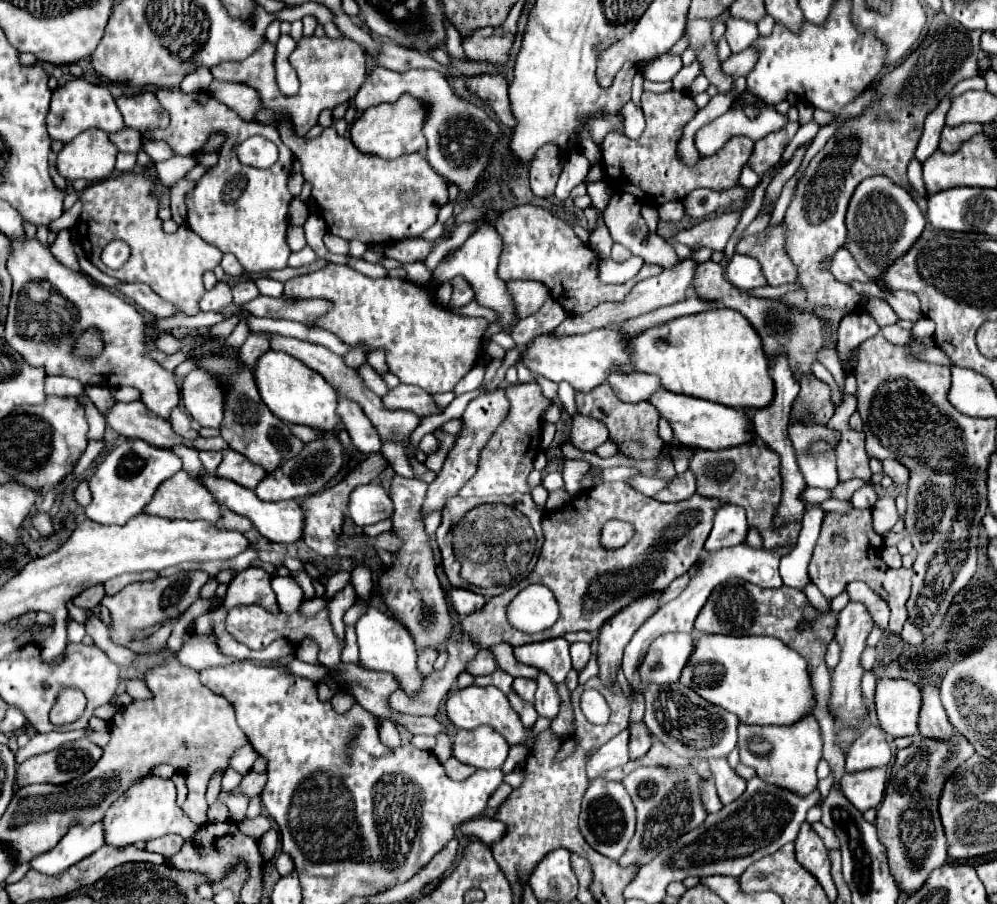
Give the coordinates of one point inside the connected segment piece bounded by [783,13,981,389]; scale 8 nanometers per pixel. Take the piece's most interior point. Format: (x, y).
(876, 142)

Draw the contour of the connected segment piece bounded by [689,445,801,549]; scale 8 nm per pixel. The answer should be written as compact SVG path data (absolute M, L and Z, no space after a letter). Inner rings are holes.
M741 445L721 451L697 451L689 463L697 477L697 493L705 497L719 497L727 503L737 503L747 511L749 525L755 525L763 537L765 549L797 545L801 523L787 525L785 529L771 529L771 517L781 499L779 457L765 445Z

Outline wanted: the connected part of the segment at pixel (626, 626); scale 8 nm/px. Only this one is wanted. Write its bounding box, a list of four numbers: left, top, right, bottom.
[597,593,661,685]

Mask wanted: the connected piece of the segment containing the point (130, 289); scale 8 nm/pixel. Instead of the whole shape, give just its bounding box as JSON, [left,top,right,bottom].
[117,283,179,317]

